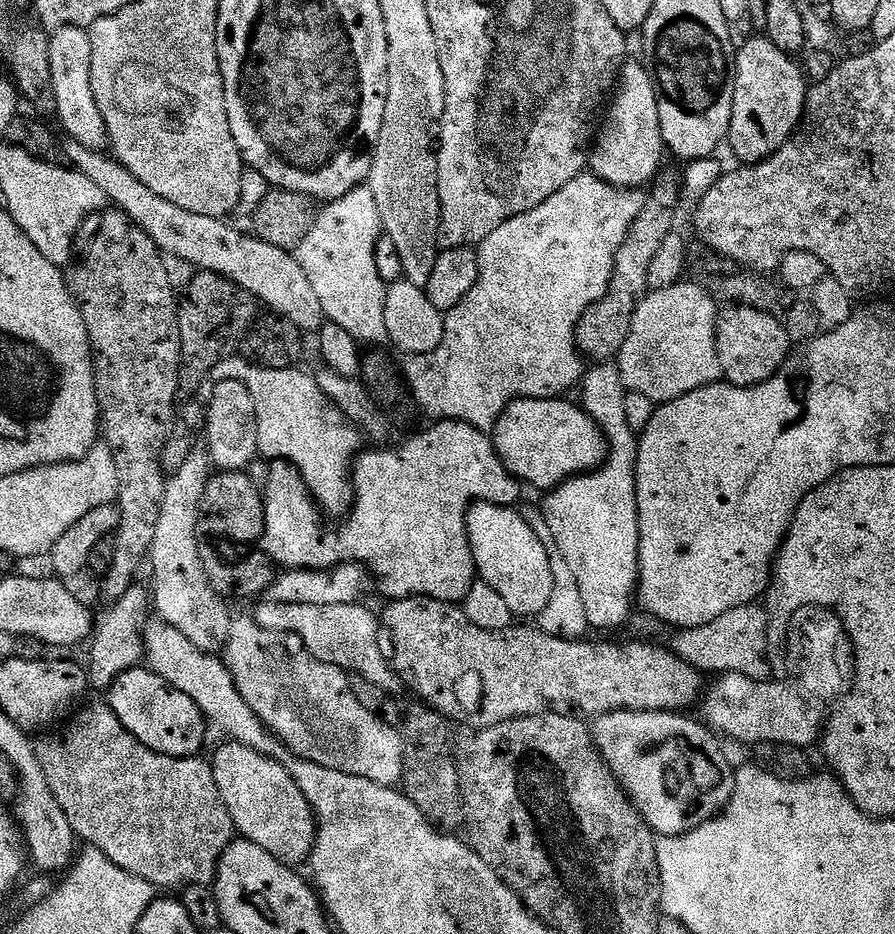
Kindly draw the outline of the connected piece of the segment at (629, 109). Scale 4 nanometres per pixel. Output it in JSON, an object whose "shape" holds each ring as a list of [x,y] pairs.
{"shape":[[[629,59],[620,70],[614,103],[606,120],[607,127],[609,124],[612,129],[604,141],[601,139],[595,145],[594,155],[590,160],[590,168],[594,175],[600,180],[605,180],[607,184],[613,184],[615,188],[643,189],[644,184],[651,185],[661,175],[660,163],[663,162],[664,156],[666,157],[652,73],[639,59],[637,60]]]}

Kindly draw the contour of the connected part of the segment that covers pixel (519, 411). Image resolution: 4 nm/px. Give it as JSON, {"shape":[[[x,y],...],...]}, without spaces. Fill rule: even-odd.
{"shape":[[[568,398],[514,400],[501,414],[494,429],[496,453],[500,455],[500,461],[508,468],[509,474],[527,487],[529,484],[532,488],[544,488],[543,490],[558,488],[574,476],[583,476],[585,472],[595,472],[609,458],[610,445],[606,433],[579,403],[571,404],[570,401],[571,399]]]}

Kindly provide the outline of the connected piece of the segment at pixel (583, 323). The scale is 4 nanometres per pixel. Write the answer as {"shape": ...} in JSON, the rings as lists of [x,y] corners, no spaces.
{"shape":[[[645,203],[642,214],[634,222],[634,226],[630,226],[628,236],[620,242],[616,255],[616,270],[612,272],[608,293],[586,310],[586,314],[580,319],[579,327],[576,328],[576,347],[589,361],[608,362],[619,357],[632,329],[632,320],[650,291],[650,262],[654,262],[654,254],[662,250],[662,242],[666,242],[666,238],[673,235],[673,232],[674,222],[658,222],[658,212]]]}

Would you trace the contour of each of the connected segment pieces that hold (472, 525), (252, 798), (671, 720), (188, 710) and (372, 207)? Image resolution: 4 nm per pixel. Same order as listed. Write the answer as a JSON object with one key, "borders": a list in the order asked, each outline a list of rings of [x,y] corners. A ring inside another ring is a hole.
{"borders":[[[[473,503],[468,509],[468,541],[479,579],[494,586],[494,590],[506,598],[513,617],[539,618],[554,594],[554,574],[546,546],[516,511],[515,507],[503,504]]],[[[224,742],[210,763],[218,794],[230,814],[233,829],[243,839],[262,846],[266,854],[289,866],[300,866],[303,860],[305,863],[311,857],[312,847],[316,845],[316,815],[298,782],[294,782],[278,761],[241,744]],[[284,812],[296,812],[297,821]]],[[[611,712],[605,716],[597,716],[591,721],[592,738],[596,742],[596,749],[604,755],[604,761],[610,766],[612,773],[616,775],[616,780],[621,788],[628,793],[628,799],[632,805],[640,811],[640,817],[644,819],[652,831],[660,838],[671,838],[673,836],[685,836],[688,832],[693,832],[695,828],[702,828],[709,823],[732,799],[732,785],[734,783],[733,765],[728,765],[728,760],[724,757],[724,752],[720,749],[721,741],[699,719],[691,720],[691,715],[677,714],[675,712]]],[[[137,666],[126,674],[122,674],[107,689],[106,703],[112,713],[126,726],[142,746],[154,750],[163,756],[174,758],[196,758],[204,748],[204,735],[210,732],[202,710],[194,702],[194,698],[186,698],[182,690],[174,690],[158,674],[154,674],[147,666]]],[[[361,186],[340,200],[325,203],[294,255],[318,293],[325,317],[353,341],[368,344],[364,346],[384,346],[390,340],[384,321],[386,283],[376,265],[376,243],[380,236],[382,240],[384,219],[377,193],[372,192],[368,186]]]]}

